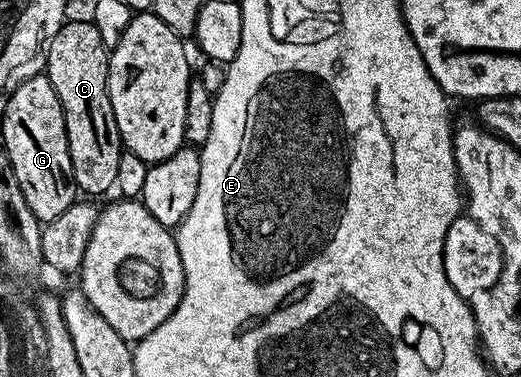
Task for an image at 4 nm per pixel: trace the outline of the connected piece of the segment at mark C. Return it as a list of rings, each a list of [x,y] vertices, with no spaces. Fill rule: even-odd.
[[[92,20],[66,21],[47,43],[45,54],[44,73],[55,88],[55,96],[59,96],[65,117],[73,184],[85,196],[105,194],[116,187],[115,175],[123,152],[121,133],[115,124],[115,112],[109,99],[109,56],[103,36],[99,36],[99,28],[95,28]]]

